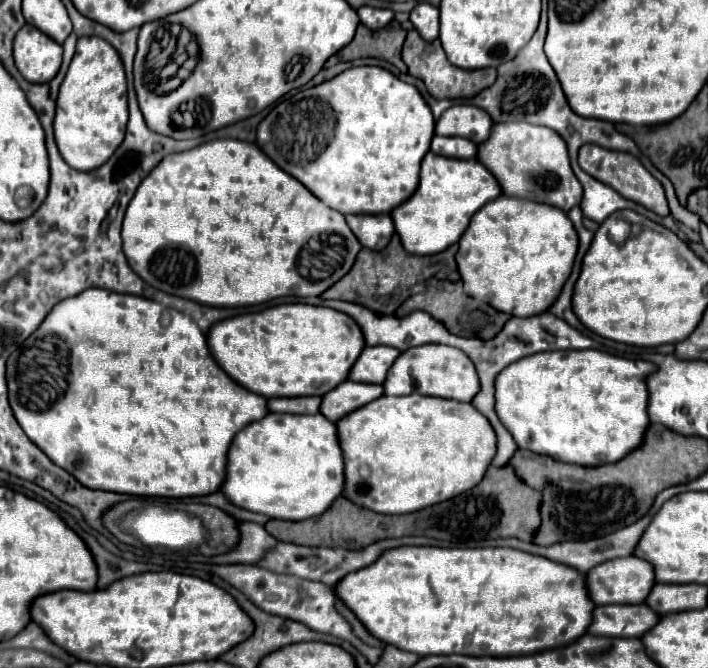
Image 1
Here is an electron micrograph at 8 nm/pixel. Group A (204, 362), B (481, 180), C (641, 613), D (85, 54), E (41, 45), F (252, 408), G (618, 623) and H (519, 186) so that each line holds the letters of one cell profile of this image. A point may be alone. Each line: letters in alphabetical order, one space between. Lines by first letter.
A F
B
C G
D
E
H

